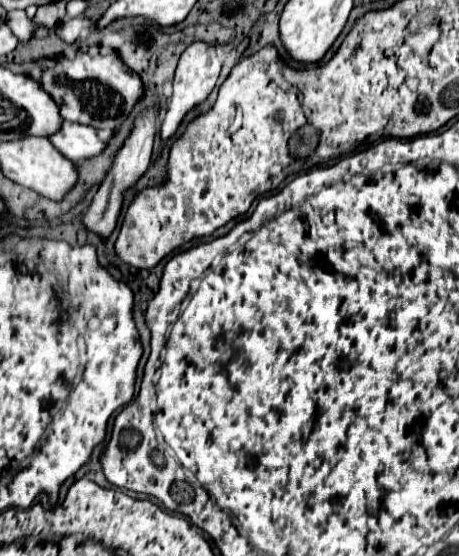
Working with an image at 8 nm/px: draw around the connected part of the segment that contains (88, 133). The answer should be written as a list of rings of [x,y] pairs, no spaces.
[[[62,121],[62,129],[58,129],[58,133],[48,139],[52,141],[54,149],[58,149],[70,161],[94,157],[106,147],[106,143],[98,139],[92,127],[70,121]]]

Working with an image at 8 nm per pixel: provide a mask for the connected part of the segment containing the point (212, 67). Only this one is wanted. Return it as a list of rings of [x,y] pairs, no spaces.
[[[204,41],[190,43],[186,47],[186,51],[180,55],[176,75],[174,75],[174,93],[168,101],[166,117],[164,117],[164,123],[160,127],[160,135],[162,135],[164,143],[172,139],[172,135],[176,133],[176,129],[182,123],[182,119],[186,117],[186,113],[208,97],[208,93],[214,89],[214,85],[218,81],[218,75],[220,75],[220,59],[218,59],[216,47],[210,43],[204,43]]]

